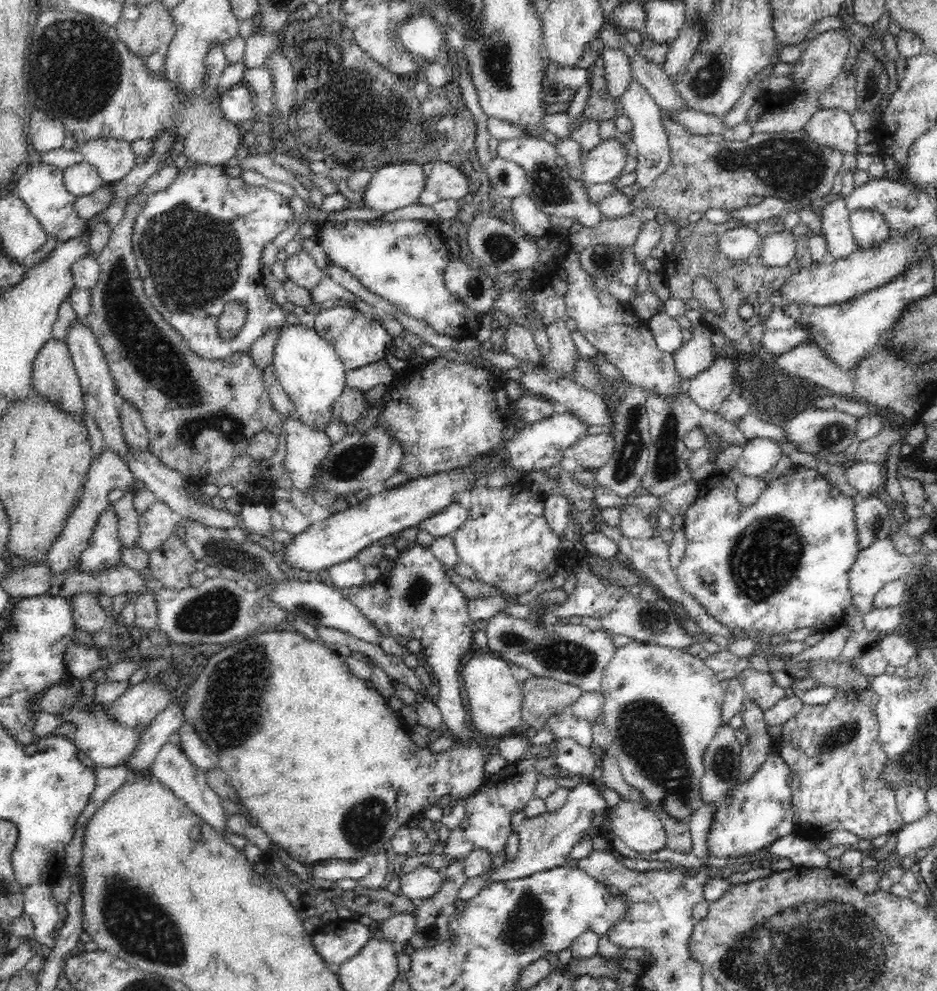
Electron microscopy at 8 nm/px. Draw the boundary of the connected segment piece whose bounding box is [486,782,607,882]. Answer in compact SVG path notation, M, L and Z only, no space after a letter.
M580 782L570 790L562 808L556 812L546 812L535 817L528 817L519 826L519 851L511 861L505 861L500 867L495 867L489 873L491 882L510 882L528 878L536 872L566 865L570 850L582 840L584 832L591 826L596 813L606 809L606 801L595 789L594 783L584 785Z

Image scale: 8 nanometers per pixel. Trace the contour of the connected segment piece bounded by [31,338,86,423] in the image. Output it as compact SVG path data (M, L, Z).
M50 338L40 348L40 352L34 358L31 383L33 389L40 392L45 397L45 400L56 401L58 405L62 406L62 409L69 412L70 416L76 416L78 420L85 423L84 393L82 392L80 377L76 372L69 346L65 341Z

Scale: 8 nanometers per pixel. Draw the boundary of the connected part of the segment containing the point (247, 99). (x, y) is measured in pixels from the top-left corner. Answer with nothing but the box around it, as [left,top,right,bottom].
[221,83,254,123]

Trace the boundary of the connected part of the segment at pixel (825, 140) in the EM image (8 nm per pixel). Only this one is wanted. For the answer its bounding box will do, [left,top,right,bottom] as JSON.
[803,109,859,154]

